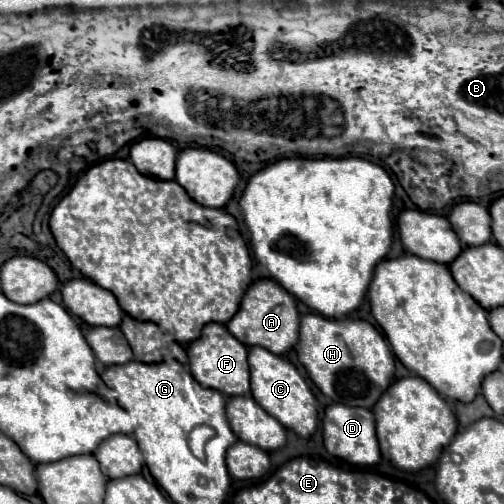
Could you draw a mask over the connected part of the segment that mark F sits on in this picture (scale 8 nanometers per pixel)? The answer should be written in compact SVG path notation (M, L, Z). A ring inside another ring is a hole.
M205 324L201 338L195 340L189 348L189 366L193 378L203 388L219 390L225 396L247 396L249 394L249 366L247 366L247 348L229 334L225 324Z

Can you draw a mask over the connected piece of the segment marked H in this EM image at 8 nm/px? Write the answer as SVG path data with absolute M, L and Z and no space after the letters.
M321 314L301 318L299 362L307 370L313 384L335 404L373 408L381 392L393 382L395 360L387 340L365 320L329 320Z

